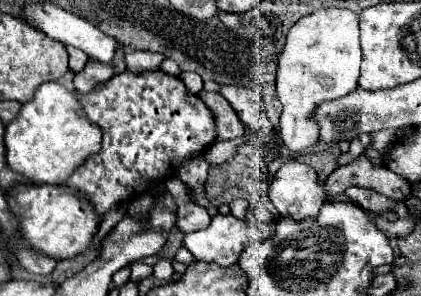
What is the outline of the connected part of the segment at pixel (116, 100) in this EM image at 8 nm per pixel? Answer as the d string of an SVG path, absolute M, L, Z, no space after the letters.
M162 70L148 72L148 74L122 72L112 80L98 84L86 94L80 92L74 94L86 118L102 128L104 138L102 138L100 152L88 156L86 162L80 164L64 184L70 186L72 190L82 192L98 216L106 214L116 206L128 204L130 200L154 190L154 186L162 186L168 178L176 174L178 166L186 158L192 158L194 154L202 154L204 148L208 148L216 140L216 122L212 110L208 110L208 106L200 100L200 96L190 94L180 78L170 76Z

